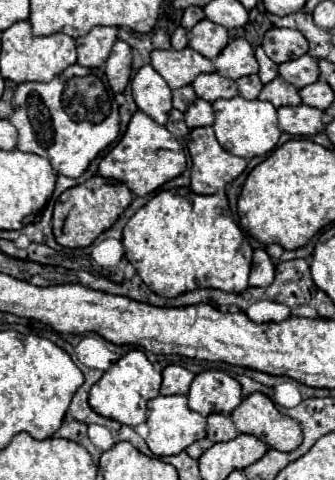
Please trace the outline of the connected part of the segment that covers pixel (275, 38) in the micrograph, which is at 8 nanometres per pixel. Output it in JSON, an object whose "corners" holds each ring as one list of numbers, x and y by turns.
{"corners":[[270,28,264,36,262,48,266,52,266,56,276,62,288,62,294,58,300,58,308,52,308,42,306,38,292,28]]}

